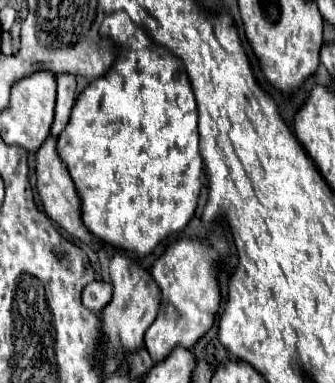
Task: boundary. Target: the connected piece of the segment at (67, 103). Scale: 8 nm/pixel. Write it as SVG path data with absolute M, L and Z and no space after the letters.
M61 73L57 77L57 107L55 107L55 123L53 123L53 137L57 137L71 115L71 109L75 105L75 77L71 73Z

